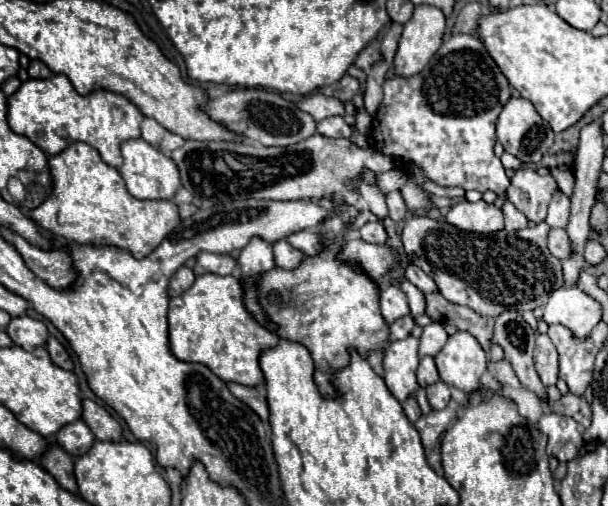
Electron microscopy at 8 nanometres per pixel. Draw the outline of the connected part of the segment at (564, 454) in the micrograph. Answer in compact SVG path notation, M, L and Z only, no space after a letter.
M544 414L538 420L538 428L542 434L548 436L548 454L558 458L560 462L570 462L580 446L582 446L582 434L580 434L580 426L566 416L560 414Z

